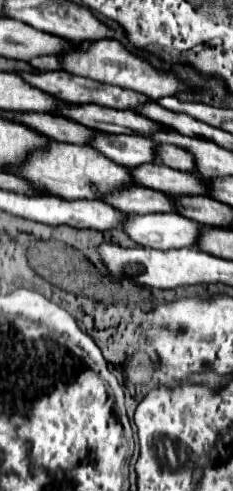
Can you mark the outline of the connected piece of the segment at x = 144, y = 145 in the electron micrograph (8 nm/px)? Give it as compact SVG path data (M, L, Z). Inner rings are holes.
M103 133L91 141L91 147L99 149L111 161L125 167L139 167L143 163L155 163L155 147L157 143L147 143L147 139L139 135L111 135Z

